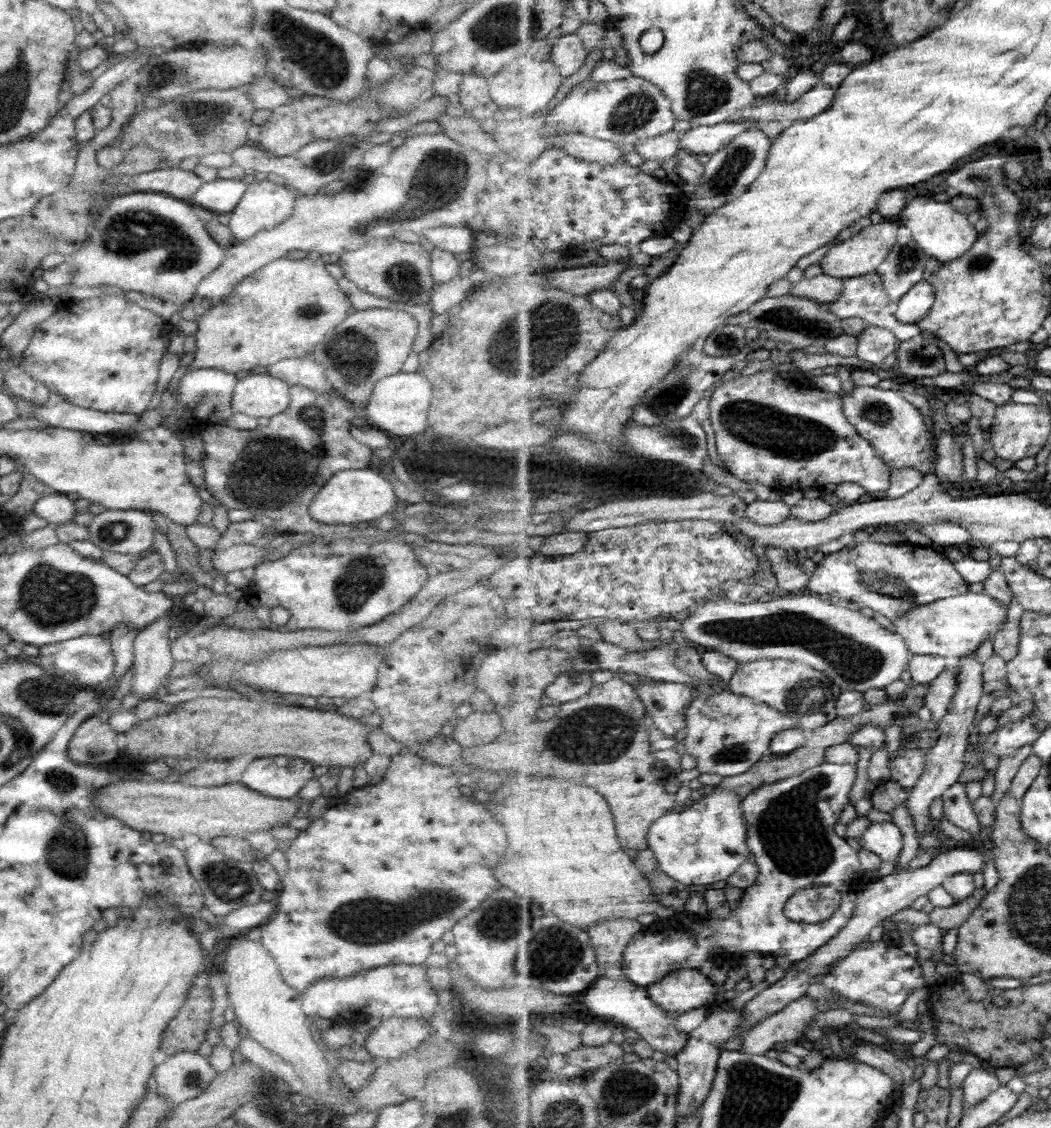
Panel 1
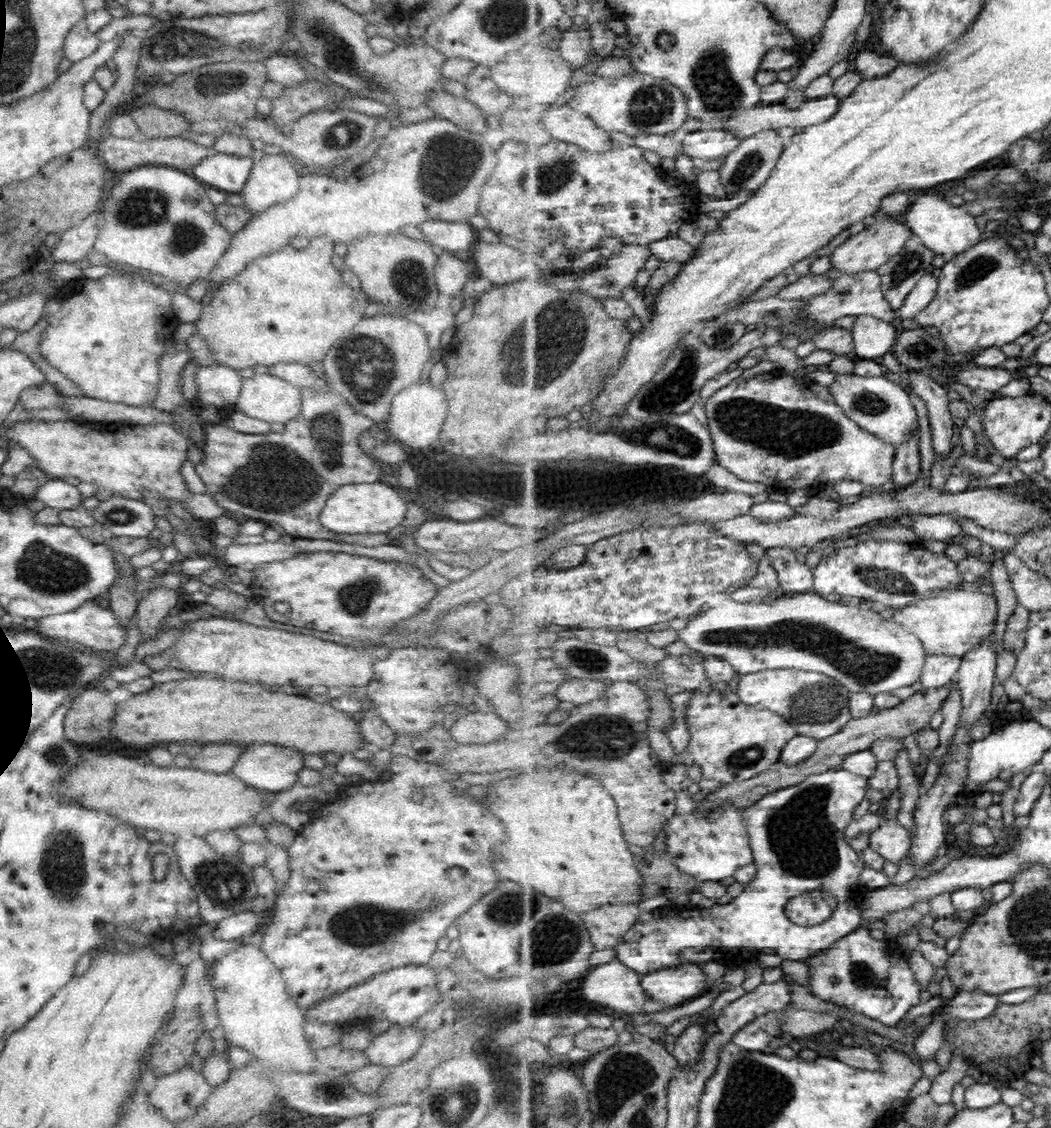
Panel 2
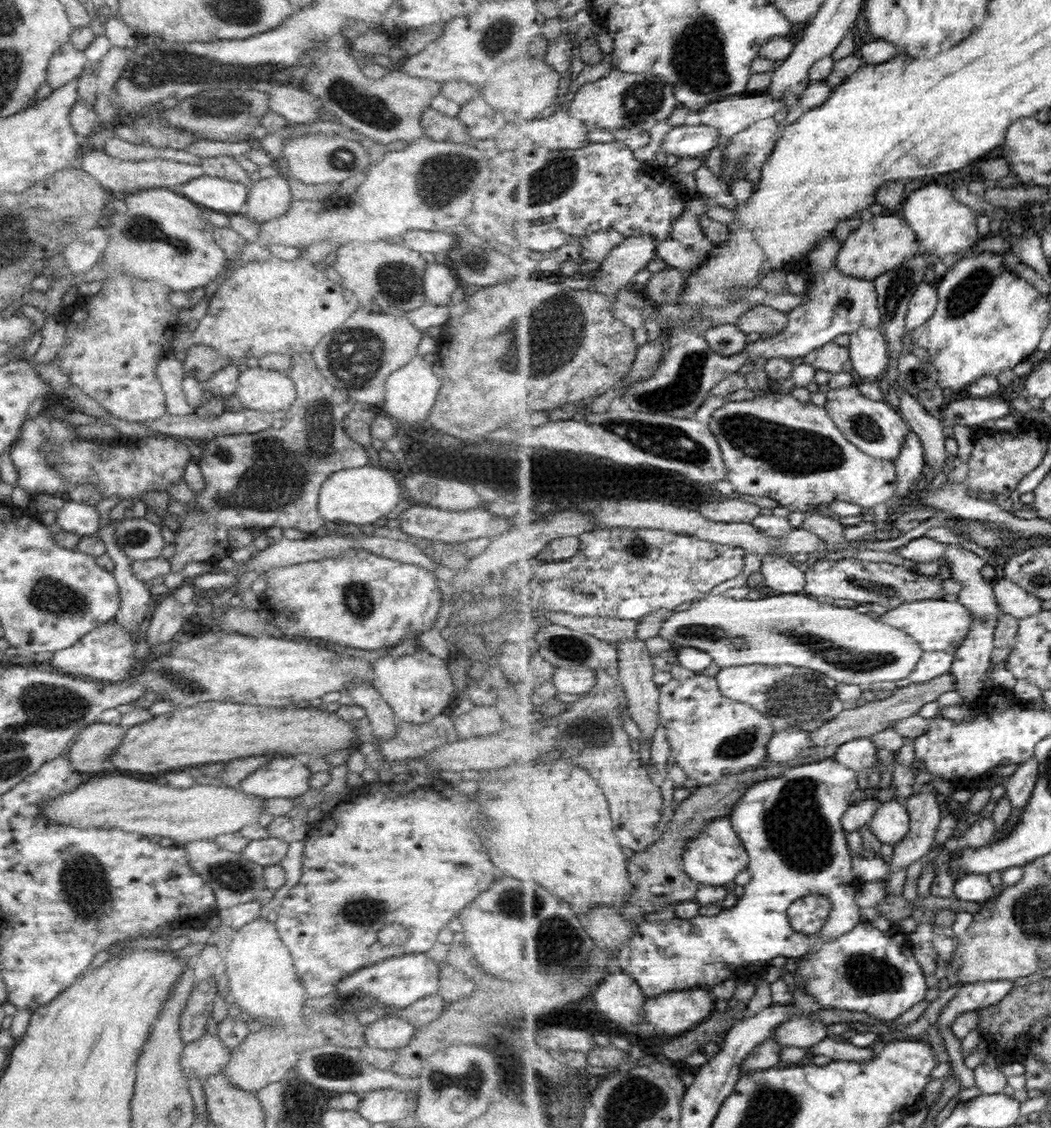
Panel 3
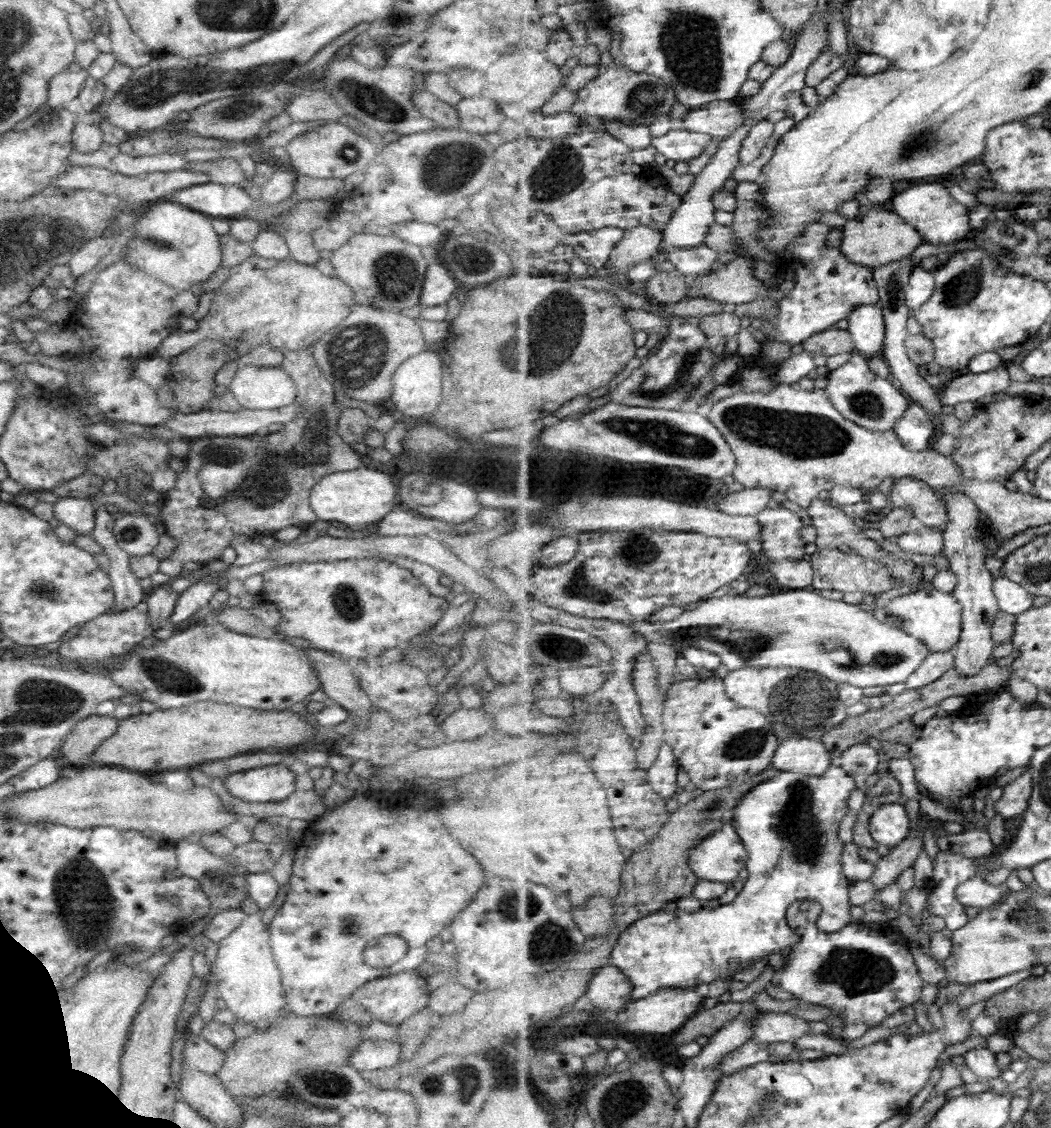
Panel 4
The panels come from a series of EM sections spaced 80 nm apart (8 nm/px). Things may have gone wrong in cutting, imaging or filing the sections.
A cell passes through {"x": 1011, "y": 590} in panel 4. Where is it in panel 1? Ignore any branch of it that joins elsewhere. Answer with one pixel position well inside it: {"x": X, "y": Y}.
{"x": 1035, "y": 593}

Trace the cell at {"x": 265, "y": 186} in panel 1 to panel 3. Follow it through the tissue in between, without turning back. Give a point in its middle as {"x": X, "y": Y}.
{"x": 270, "y": 198}

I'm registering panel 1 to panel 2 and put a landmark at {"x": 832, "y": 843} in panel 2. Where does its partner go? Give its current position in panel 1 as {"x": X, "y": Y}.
{"x": 827, "y": 838}

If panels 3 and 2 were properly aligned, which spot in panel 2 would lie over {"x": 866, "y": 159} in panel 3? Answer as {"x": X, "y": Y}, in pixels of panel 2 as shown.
{"x": 867, "y": 169}

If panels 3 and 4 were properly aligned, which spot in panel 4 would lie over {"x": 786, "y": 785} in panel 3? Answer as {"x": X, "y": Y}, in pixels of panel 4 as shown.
{"x": 789, "y": 788}

